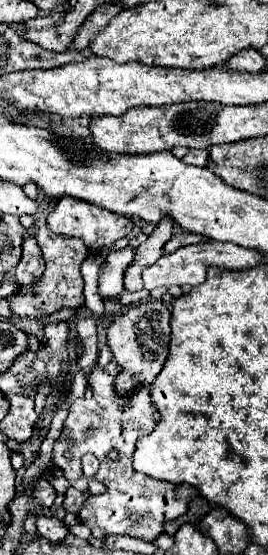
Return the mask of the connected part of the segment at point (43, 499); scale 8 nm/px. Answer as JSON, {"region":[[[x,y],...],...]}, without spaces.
{"region":[[[41,477],[41,479],[35,481],[33,495],[35,495],[35,501],[37,501],[39,505],[43,505],[43,507],[51,507],[53,501],[55,501],[55,495],[57,495],[57,493],[55,493],[53,485],[51,485],[45,477]]]}

